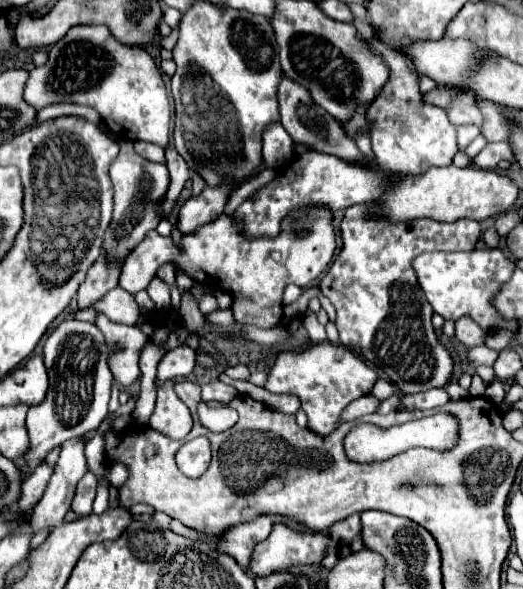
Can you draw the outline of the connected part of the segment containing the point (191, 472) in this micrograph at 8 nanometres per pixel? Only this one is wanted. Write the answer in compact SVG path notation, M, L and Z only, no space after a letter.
M205 437L191 439L177 451L177 467L190 478L199 478L209 467L211 459L211 445Z

